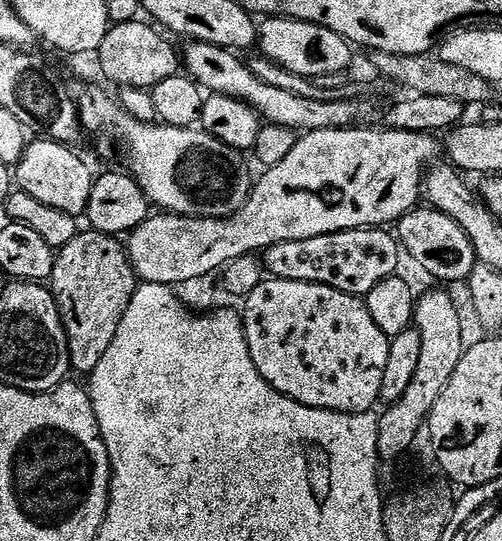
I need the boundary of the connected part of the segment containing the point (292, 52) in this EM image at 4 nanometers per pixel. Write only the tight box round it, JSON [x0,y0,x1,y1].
[258,16,351,78]

